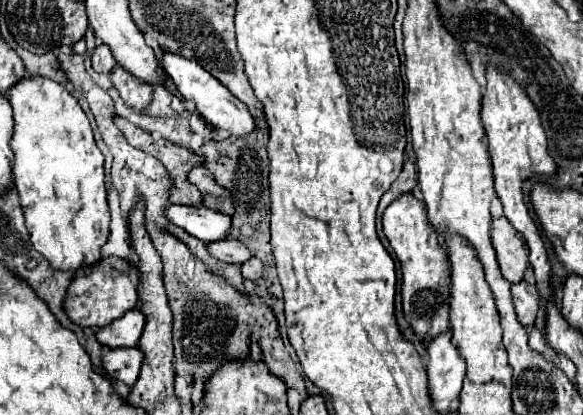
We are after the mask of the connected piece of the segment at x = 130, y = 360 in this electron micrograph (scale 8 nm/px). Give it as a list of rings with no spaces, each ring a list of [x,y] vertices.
[[[122,347],[122,349],[110,349],[102,355],[102,367],[108,373],[108,377],[122,381],[124,385],[132,387],[132,383],[140,375],[142,365],[142,351],[138,347]]]

